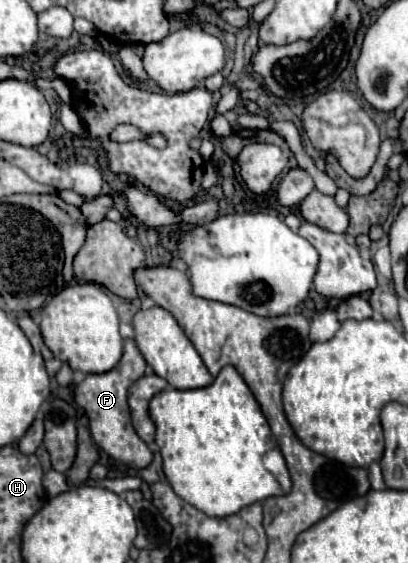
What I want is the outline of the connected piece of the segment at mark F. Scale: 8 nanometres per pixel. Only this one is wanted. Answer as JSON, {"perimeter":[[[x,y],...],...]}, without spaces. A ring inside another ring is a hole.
{"perimeter":[[[131,338],[125,340],[125,350],[119,360],[119,364],[103,374],[97,374],[97,378],[85,378],[75,386],[75,402],[81,404],[89,416],[89,430],[99,448],[103,448],[111,458],[135,466],[135,468],[145,468],[151,460],[153,454],[147,448],[147,444],[135,434],[129,418],[129,406],[127,406],[127,388],[145,374],[147,362],[143,360],[139,348]]]}

